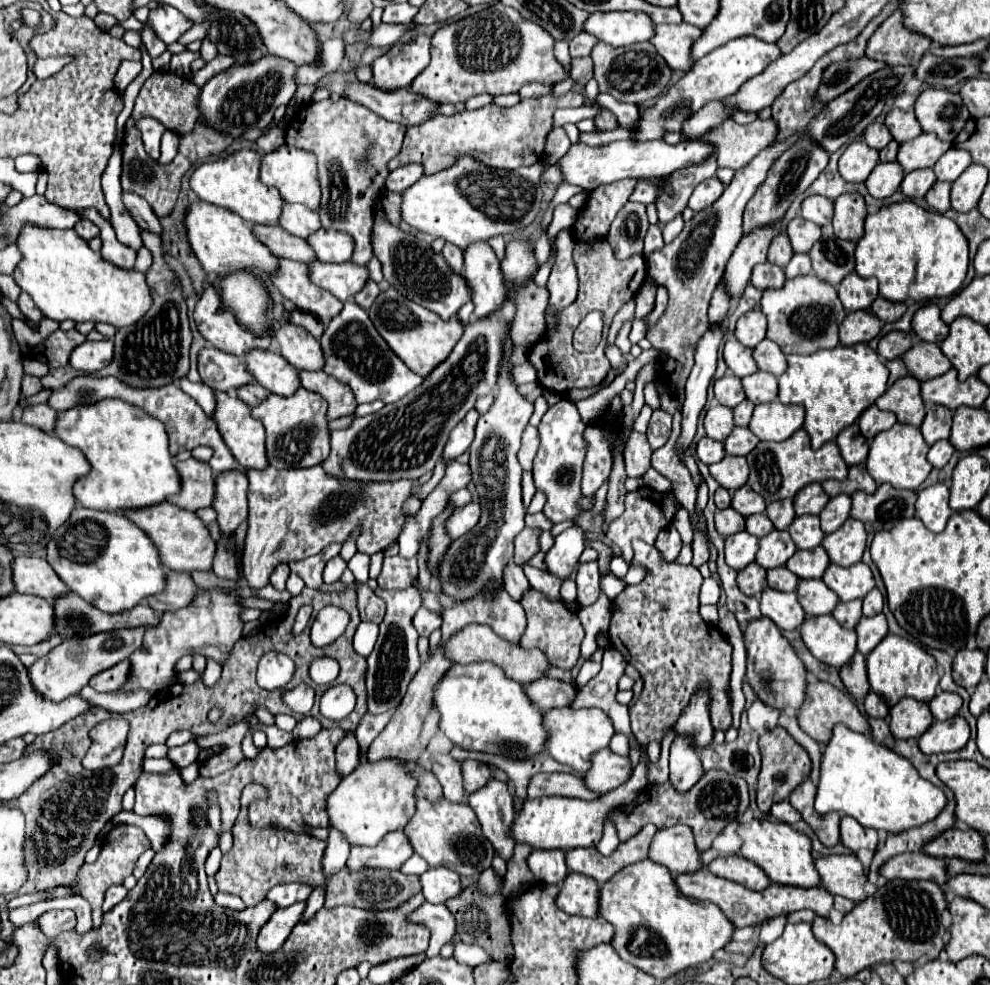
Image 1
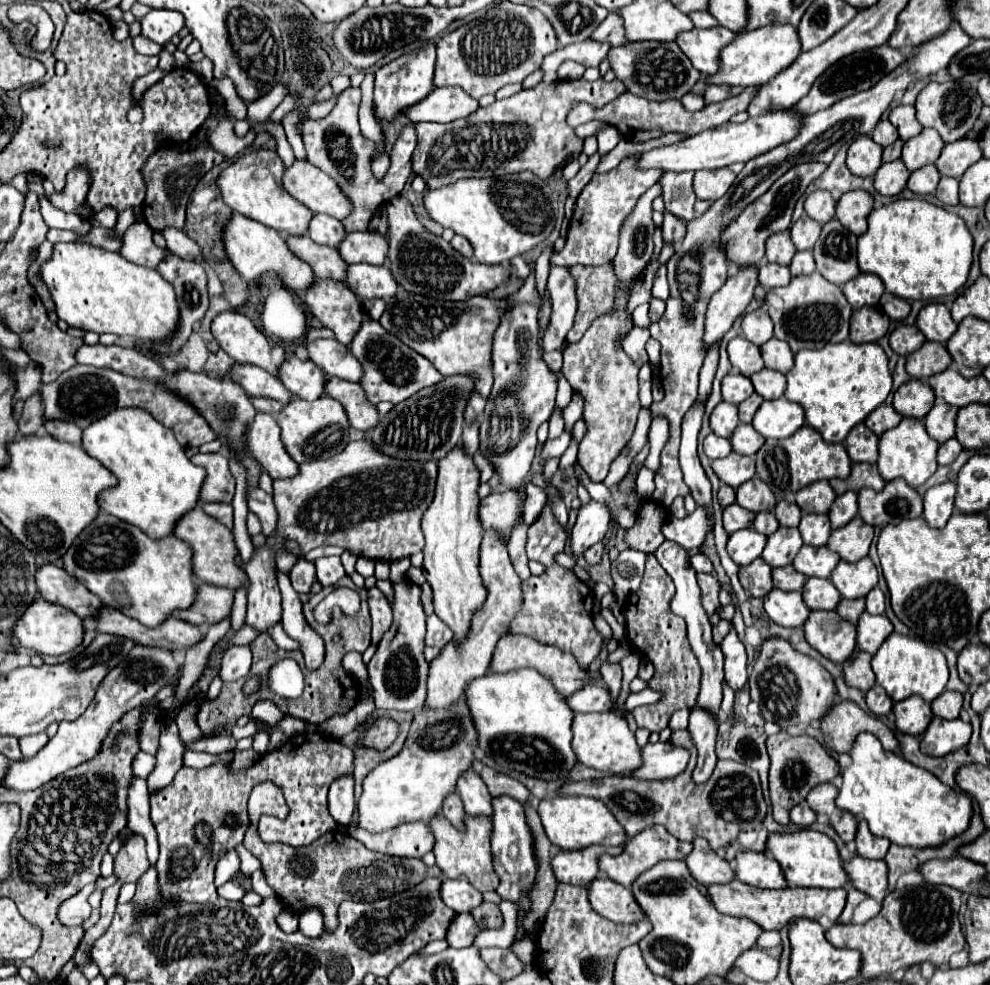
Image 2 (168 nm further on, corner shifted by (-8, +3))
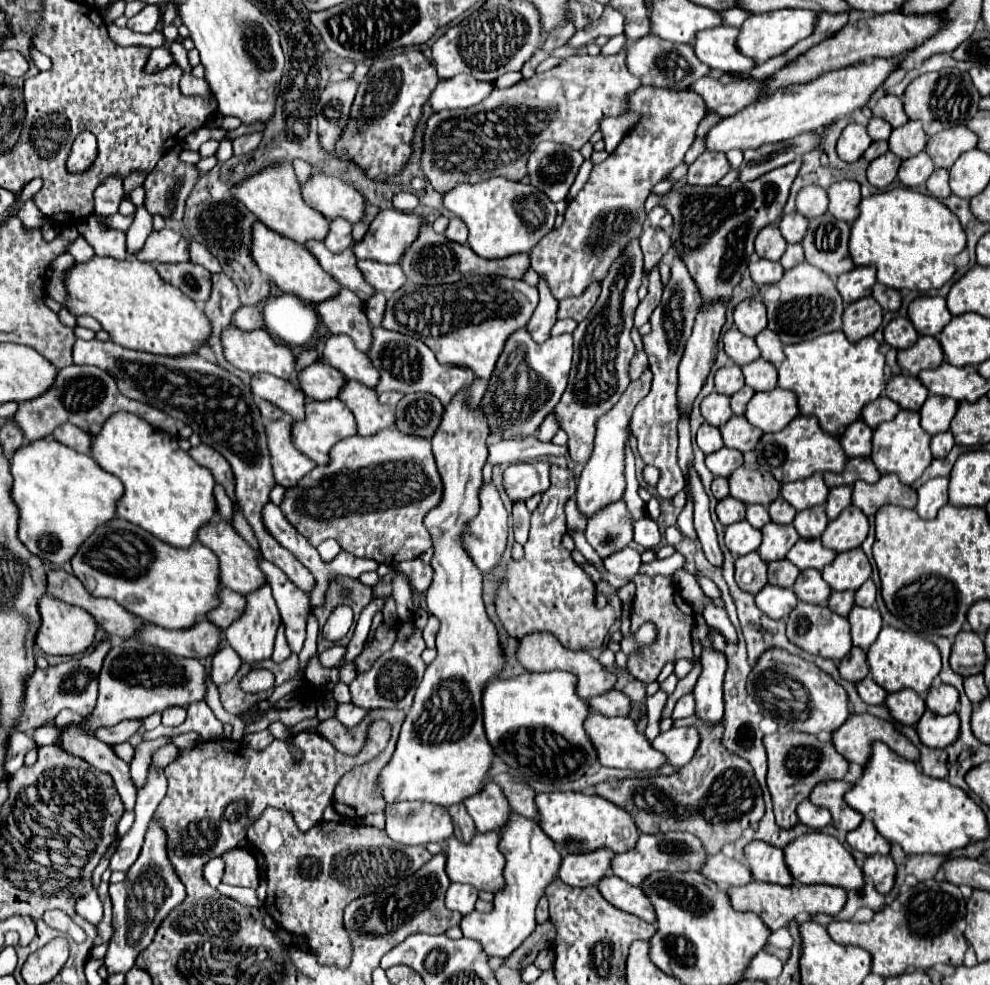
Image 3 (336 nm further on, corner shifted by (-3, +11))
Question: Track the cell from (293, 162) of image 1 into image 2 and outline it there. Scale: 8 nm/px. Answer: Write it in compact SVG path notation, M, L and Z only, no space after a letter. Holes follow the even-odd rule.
M295 160L287 166L281 184L311 212L329 214L337 220L343 220L351 212L351 202L343 198L337 182L309 160Z

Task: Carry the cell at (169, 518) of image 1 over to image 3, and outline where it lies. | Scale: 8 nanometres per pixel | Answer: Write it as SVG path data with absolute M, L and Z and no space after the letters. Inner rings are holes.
M222 520L208 522L198 532L198 540L218 556L218 560L222 564L222 586L246 596L246 594L250 594L250 592L254 592L254 590L258 590L258 588L268 584L266 574L258 566L260 552L254 550L228 522L222 522Z

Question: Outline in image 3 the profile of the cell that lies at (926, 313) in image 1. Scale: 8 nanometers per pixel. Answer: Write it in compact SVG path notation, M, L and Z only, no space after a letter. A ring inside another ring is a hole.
M920 296L908 306L908 316L920 336L938 336L952 320L942 296Z

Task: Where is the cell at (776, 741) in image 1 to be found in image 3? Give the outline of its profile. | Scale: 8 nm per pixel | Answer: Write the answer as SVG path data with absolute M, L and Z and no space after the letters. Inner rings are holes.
M802 732L768 734L764 736L764 746L768 752L768 788L774 802L776 822L784 830L790 830L798 824L796 806L810 796L816 784L826 780L842 780L848 772L848 762L836 752L832 742L820 742L816 736Z

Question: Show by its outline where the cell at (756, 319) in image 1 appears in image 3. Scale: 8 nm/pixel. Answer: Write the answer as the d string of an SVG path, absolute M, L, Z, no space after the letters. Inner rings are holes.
M750 298L750 300L742 300L736 308L734 308L734 326L746 334L746 336L756 336L758 332L762 332L766 328L766 306L762 304L762 300Z

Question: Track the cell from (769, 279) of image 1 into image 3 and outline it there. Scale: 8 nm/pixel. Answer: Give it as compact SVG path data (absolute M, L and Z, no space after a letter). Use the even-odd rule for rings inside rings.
M752 260L750 266L750 278L754 280L756 286L764 286L764 284L776 284L782 274L784 274L784 268L780 266L780 262L772 262L772 260Z

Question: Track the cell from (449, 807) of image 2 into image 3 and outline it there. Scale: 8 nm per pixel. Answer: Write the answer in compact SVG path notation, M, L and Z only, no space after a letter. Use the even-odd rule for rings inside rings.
M464 804L448 806L448 810L450 810L452 822L454 822L454 836L456 836L460 842L470 842L472 836L476 834L476 828L474 828L474 820L468 816Z

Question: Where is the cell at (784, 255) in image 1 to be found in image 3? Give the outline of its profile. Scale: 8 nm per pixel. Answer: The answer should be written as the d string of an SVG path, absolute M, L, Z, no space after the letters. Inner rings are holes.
M772 224L772 226L766 226L762 232L758 232L756 236L756 254L760 258L766 258L766 260L780 260L780 256L784 254L786 250L786 240L782 238L780 230Z

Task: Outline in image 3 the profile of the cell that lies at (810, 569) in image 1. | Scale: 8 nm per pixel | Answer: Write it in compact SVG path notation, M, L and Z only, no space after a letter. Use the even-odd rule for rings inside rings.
M798 540L794 544L794 548L786 554L786 558L798 566L800 570L806 568L814 568L814 570L822 570L826 564L830 564L836 558L834 550L828 550L820 544L820 540Z

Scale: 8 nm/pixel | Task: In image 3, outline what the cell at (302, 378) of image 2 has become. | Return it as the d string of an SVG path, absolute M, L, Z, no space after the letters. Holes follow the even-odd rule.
M314 362L298 374L302 392L312 400L338 398L346 384L346 376L326 362Z

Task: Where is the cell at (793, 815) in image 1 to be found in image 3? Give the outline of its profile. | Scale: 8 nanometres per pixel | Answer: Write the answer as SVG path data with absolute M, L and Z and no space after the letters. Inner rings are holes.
M808 800L798 806L798 816L800 816L802 824L806 824L808 828L814 828L814 830L822 830L824 826L828 826L832 822L832 814L828 808L812 806Z

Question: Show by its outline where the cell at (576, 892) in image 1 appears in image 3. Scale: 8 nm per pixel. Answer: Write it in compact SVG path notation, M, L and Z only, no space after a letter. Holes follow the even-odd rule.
M608 874L600 884L598 884L600 894L610 900L616 908L636 914L638 918L646 920L648 924L656 922L656 912L654 906L650 902L650 898L644 894L642 888L632 886L628 882L624 882L622 878L616 878L614 874Z

